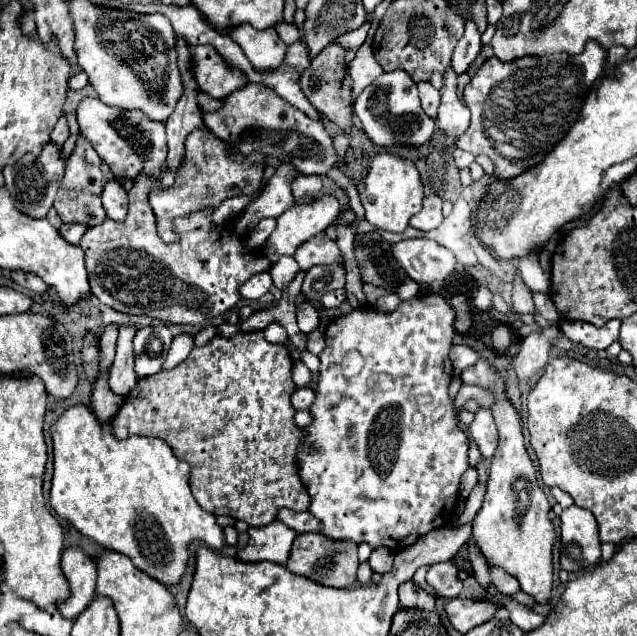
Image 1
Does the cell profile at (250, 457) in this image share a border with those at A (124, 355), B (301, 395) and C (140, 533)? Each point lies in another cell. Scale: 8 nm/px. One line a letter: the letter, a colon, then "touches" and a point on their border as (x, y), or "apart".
A: touches (132, 387)
B: touches (290, 400)
C: touches (175, 457)

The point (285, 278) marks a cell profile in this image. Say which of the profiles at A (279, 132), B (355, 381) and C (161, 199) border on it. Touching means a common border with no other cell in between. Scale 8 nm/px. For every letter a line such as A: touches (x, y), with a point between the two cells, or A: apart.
A: apart
B: apart
C: apart

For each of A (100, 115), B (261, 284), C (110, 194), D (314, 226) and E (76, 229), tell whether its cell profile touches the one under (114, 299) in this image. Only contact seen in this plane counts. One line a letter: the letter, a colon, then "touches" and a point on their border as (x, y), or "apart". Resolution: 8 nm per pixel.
A: touches (166, 160)
B: touches (246, 279)
C: touches (126, 215)
D: touches (265, 256)
E: touches (82, 235)

